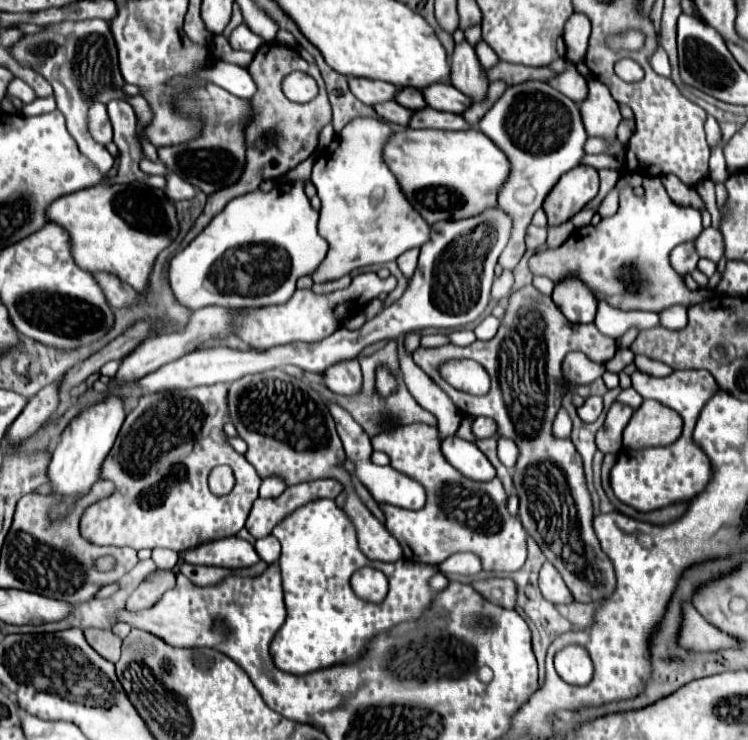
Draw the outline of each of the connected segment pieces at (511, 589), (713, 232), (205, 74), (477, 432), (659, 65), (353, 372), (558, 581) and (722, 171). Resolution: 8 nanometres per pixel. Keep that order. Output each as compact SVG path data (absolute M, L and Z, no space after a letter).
M485 579L485 581L473 581L471 585L481 595L485 595L487 601L493 601L509 609L515 607L515 583L511 579Z
M707 227L703 229L703 233L695 239L695 247L699 257L705 257L713 263L719 263L719 259L725 253L725 243L723 243L723 235L719 233L719 229Z
M215 62L212 69L205 69L199 73L199 77L216 84L229 93L251 99L257 93L257 87L247 69L228 62Z
M477 417L477 419L473 421L473 425L471 425L471 431L473 431L473 435L475 435L477 439L493 437L493 435L495 435L495 429L497 429L495 421L491 421L491 419L487 419L487 417Z
M659 47L657 51L655 51L655 55L651 57L653 61L651 61L651 65L653 65L653 69L659 73L659 75L665 75L665 77L669 77L669 73L671 73L671 65L669 65L669 57L667 57L667 53Z
M357 359L333 365L331 369L325 371L323 377L325 377L325 385L339 395L357 395L363 385L363 377L361 377Z
M549 561L541 567L539 587L541 587L541 593L553 603L571 603L573 601L563 577L557 573L557 569Z
M722 143L711 149L709 169L711 181L715 181L715 183L725 183L727 181L729 173L727 173Z

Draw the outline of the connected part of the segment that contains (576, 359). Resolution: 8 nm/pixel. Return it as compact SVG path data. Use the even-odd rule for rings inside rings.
M569 353L563 361L563 371L569 385L575 387L579 383L591 383L593 379L601 377L605 373L605 367L589 361L583 353Z

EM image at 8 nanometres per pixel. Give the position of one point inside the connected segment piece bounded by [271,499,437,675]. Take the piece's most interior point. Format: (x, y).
(326, 625)

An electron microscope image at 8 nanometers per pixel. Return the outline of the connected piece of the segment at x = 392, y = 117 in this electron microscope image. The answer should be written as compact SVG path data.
M397 101L381 103L381 105L375 105L373 109L375 109L377 115L383 117L385 121L389 121L389 123L399 123L399 125L409 125L409 121L411 121L411 117L413 117L413 111L411 111L411 109L405 109L405 107L399 105Z

